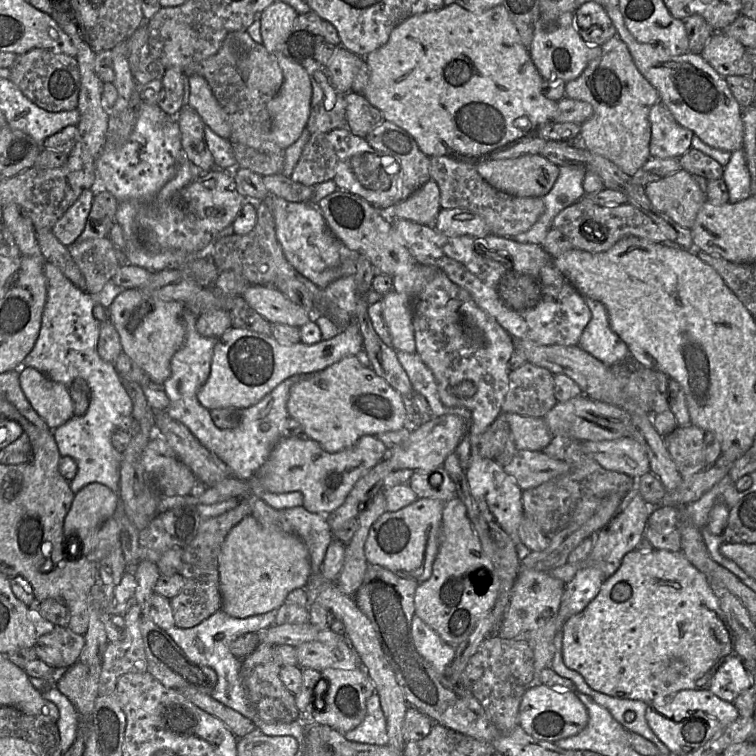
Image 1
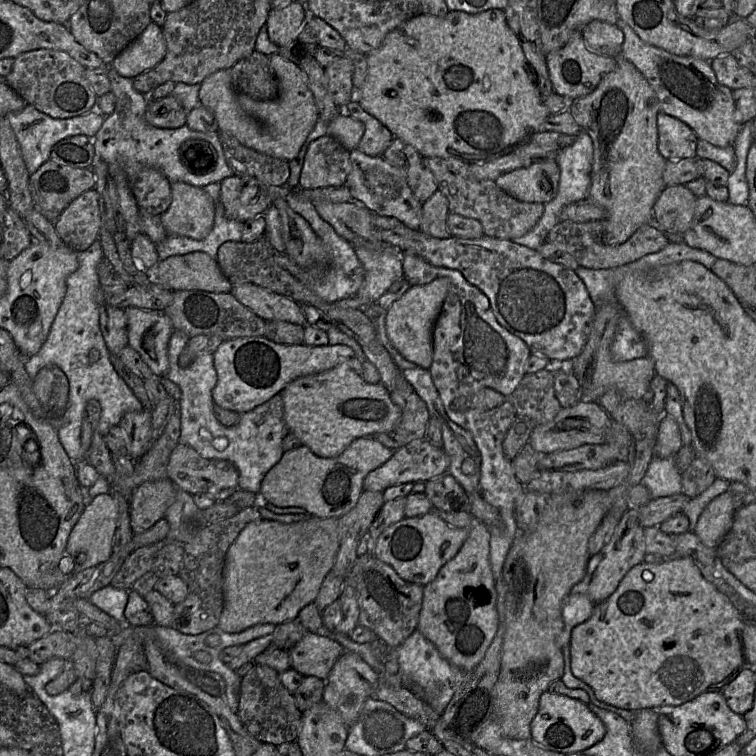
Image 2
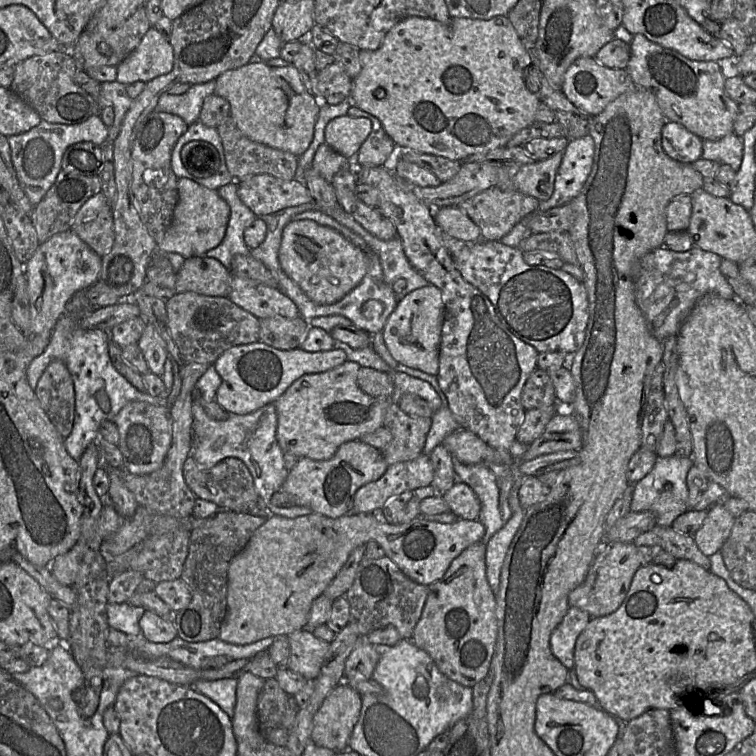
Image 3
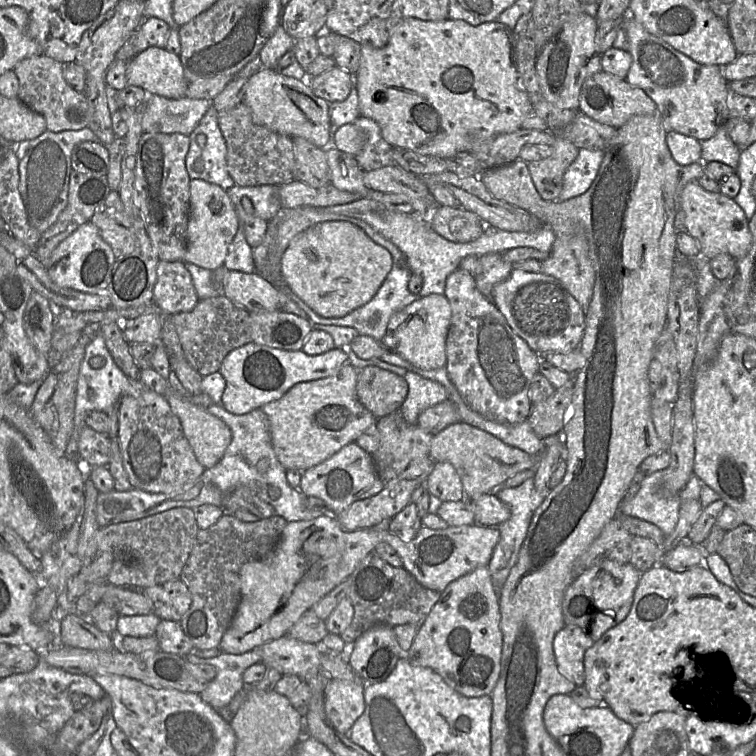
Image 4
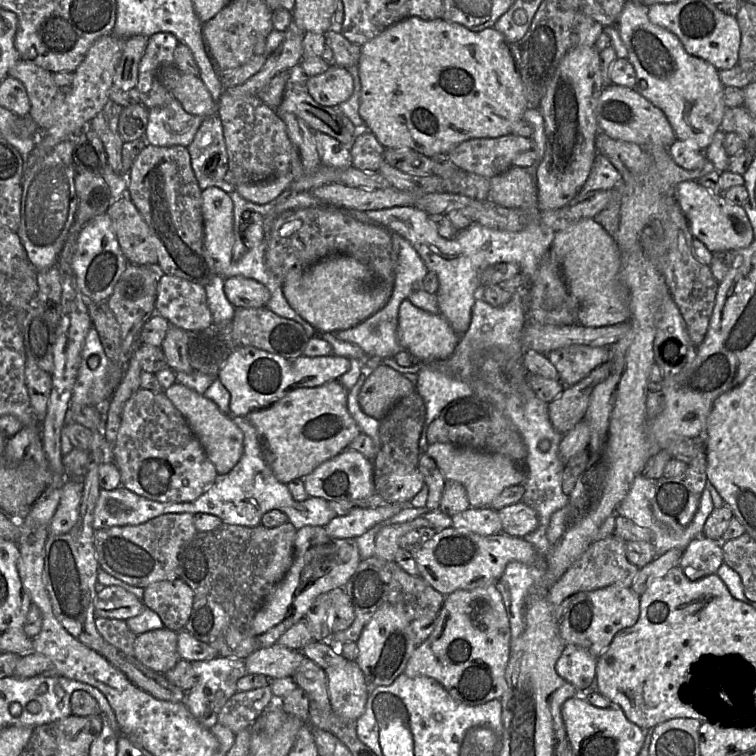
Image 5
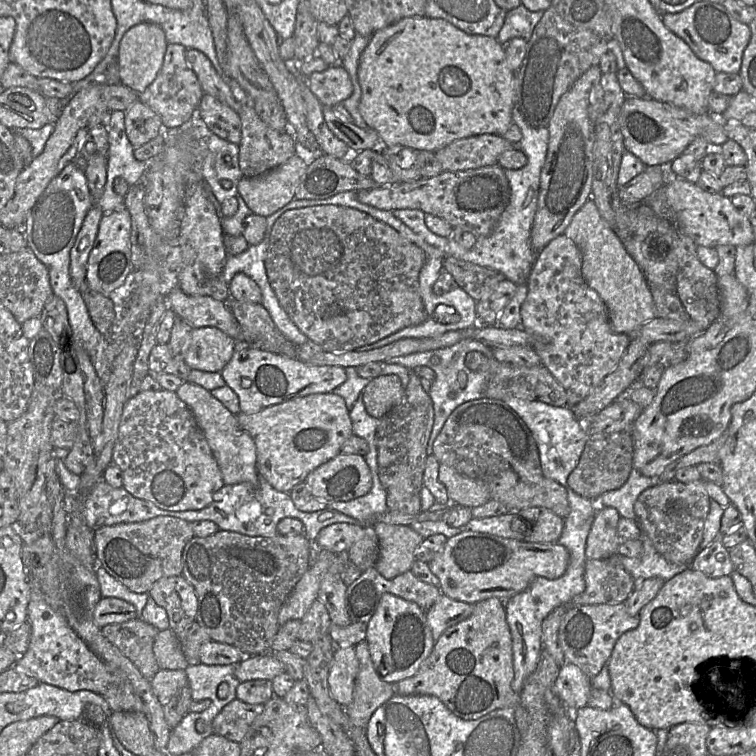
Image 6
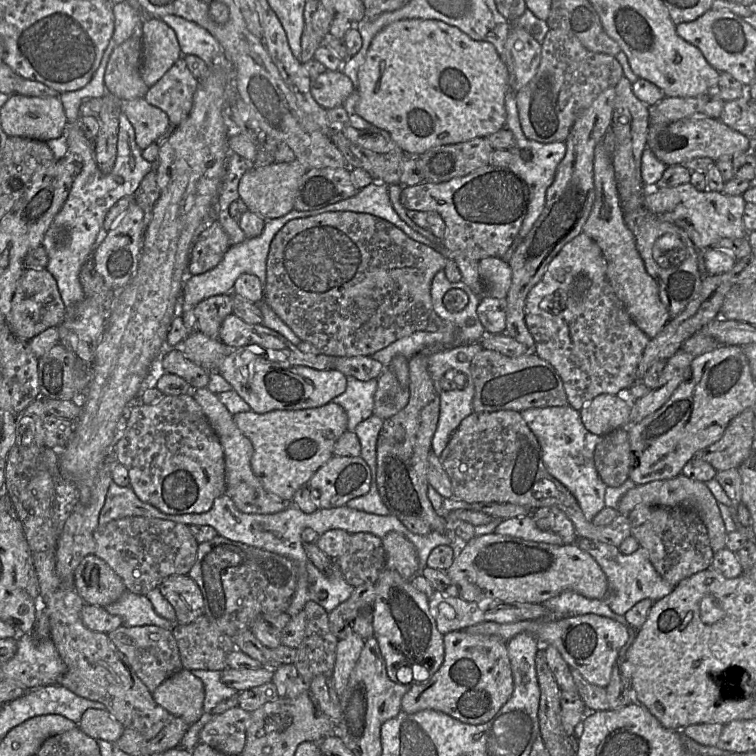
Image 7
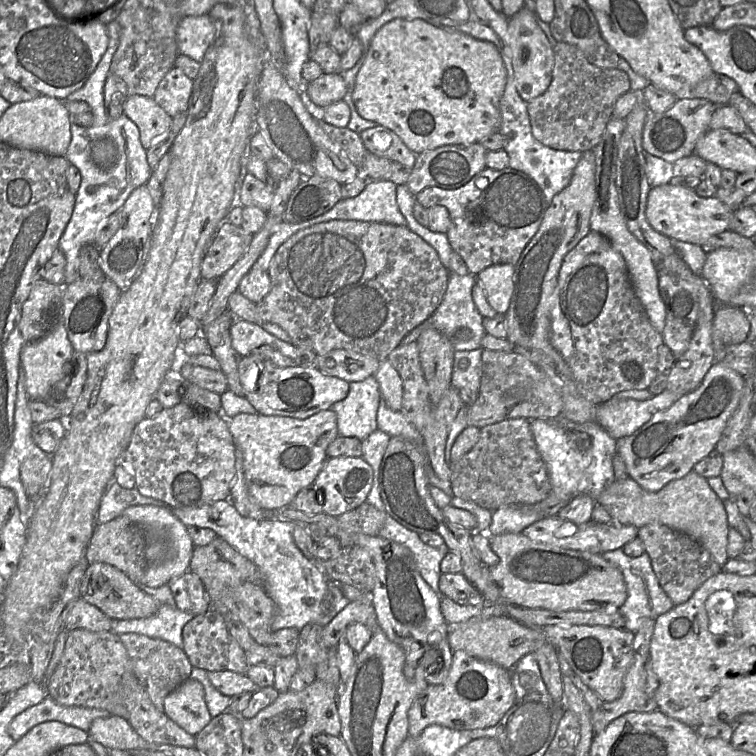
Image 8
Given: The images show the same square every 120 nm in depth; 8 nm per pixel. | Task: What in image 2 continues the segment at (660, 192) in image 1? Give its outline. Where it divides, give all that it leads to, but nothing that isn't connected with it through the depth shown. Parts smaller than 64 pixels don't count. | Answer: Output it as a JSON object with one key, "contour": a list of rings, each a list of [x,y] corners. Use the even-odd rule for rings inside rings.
{"contour":[[[684,184],[666,185],[653,207],[653,223],[665,234],[684,234],[690,227],[697,197]]]}

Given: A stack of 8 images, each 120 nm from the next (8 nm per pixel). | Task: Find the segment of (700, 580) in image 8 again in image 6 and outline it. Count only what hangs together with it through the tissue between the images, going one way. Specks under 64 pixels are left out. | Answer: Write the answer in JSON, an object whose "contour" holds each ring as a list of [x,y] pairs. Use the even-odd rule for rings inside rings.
{"contour":[[[678,480],[655,481],[639,495],[634,504],[636,522],[642,534],[649,537],[656,551],[666,561],[690,565],[701,551],[710,501],[704,480],[690,483]]]}

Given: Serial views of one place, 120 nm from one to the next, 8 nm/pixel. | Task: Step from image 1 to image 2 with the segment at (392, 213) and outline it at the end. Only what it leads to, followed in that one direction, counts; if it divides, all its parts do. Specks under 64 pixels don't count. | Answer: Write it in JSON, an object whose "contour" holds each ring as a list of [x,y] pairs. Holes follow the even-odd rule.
{"contour":[[[439,190],[422,203],[421,230],[428,235],[445,239],[451,236],[446,227],[448,200]]]}

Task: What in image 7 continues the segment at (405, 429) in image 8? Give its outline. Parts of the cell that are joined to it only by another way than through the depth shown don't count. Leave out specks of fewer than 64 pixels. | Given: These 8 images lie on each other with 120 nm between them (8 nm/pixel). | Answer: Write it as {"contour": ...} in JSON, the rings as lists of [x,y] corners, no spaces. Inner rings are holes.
{"contour":[[[384,368],[376,380],[373,414],[385,420],[397,414],[407,405],[409,389],[404,389],[399,385],[389,368]]]}

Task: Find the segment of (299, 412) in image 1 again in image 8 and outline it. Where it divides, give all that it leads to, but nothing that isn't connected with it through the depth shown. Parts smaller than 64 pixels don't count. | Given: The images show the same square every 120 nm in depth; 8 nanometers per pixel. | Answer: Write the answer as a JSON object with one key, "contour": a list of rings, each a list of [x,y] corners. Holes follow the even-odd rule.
{"contour":[[[322,410],[306,419],[239,413],[227,419],[235,447],[241,452],[251,500],[266,511],[290,506],[296,494],[314,483],[328,459],[326,449],[338,436],[334,410]]]}

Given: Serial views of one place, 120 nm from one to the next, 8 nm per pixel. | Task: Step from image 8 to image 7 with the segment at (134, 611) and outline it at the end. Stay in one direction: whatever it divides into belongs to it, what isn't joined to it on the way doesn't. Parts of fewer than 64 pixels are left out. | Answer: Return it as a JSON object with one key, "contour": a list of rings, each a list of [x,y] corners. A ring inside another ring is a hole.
{"contour":[[[94,553],[87,555],[76,568],[75,587],[86,604],[104,608],[127,590],[114,570]]]}

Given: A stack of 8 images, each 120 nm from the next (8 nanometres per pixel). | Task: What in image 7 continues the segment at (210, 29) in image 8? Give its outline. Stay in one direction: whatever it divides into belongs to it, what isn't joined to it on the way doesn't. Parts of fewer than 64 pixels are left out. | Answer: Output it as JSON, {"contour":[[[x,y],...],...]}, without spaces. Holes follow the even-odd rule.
{"contour":[[[165,15],[156,19],[162,20],[175,32],[182,55],[198,56],[208,66],[216,67],[223,64],[224,67],[227,67],[228,62],[224,57],[219,42],[206,29],[195,24],[194,22],[175,15]]]}

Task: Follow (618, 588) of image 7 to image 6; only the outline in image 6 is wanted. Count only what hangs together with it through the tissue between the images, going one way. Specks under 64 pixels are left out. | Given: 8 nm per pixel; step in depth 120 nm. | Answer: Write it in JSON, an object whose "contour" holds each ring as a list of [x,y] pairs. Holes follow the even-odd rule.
{"contour":[[[642,534],[643,551],[640,556],[629,558],[619,555],[619,562],[634,580],[634,590],[642,587],[645,580],[660,578],[664,582],[689,568],[687,564],[672,564],[654,548],[648,536]]]}

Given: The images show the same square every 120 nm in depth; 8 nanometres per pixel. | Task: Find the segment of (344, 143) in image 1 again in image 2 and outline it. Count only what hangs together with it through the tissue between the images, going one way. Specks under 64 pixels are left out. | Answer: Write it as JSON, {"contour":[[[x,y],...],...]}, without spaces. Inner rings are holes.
{"contour":[[[359,149],[349,151],[351,171],[345,186],[354,201],[366,207],[374,214],[397,218],[413,230],[421,229],[422,203],[415,198],[409,188],[403,171],[390,164],[382,156],[369,156]]]}

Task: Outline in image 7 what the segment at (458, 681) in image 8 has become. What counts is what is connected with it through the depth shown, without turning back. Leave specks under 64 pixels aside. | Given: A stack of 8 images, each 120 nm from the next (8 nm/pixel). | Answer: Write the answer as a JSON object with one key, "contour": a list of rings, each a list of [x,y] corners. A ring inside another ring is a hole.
{"contour":[[[465,630],[449,632],[444,635],[443,641],[445,654],[441,667],[429,681],[411,685],[402,699],[402,710],[408,714],[435,710],[472,725],[488,722],[509,700],[514,690],[507,642],[495,636],[471,635]]]}

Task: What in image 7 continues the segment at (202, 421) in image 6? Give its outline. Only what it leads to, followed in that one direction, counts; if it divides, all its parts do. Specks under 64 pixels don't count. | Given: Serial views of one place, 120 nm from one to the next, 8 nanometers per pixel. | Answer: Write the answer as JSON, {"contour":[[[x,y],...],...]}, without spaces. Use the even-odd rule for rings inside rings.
{"contour":[[[207,388],[192,389],[191,394],[200,405],[209,424],[216,433],[224,452],[226,494],[232,499],[235,506],[248,514],[275,514],[287,508],[291,502],[277,499],[267,492],[260,480],[251,469],[251,458],[254,448],[251,441],[238,429],[233,415],[227,410],[225,405],[217,398],[216,394]]]}

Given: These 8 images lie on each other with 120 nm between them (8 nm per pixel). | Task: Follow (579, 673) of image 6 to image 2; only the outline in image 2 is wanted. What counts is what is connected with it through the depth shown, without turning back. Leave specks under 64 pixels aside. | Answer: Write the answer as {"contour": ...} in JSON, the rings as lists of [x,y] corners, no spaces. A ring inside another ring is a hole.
{"contour":[[[573,593],[566,597],[562,608],[563,631],[557,638],[557,645],[561,648],[569,646],[572,629],[585,622],[593,612],[595,603],[585,594]]]}

